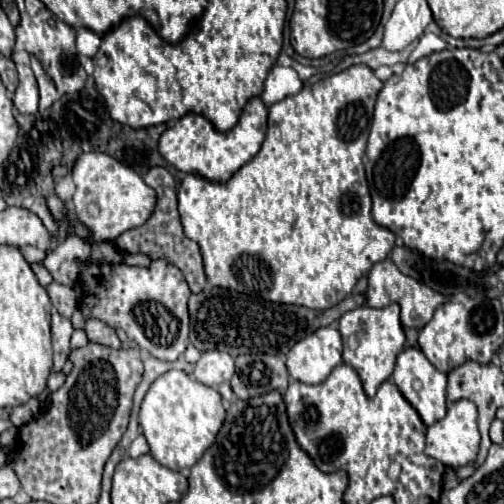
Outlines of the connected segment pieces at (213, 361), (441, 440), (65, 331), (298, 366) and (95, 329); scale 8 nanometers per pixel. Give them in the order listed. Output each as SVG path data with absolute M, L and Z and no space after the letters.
M205 352L199 362L195 364L195 378L205 386L219 386L223 382L229 382L235 374L235 362L227 352Z
M461 400L449 406L447 416L439 422L435 422L433 426L427 428L427 456L443 462L447 468L459 468L459 466L467 466L471 462L475 462L477 454L479 454L479 430L477 430L477 406L473 406L473 402L469 400Z
M57 310L51 312L51 334L53 334L53 368L61 370L71 348L69 348L69 338L73 334L73 326L67 318L63 318Z
M321 328L309 338L297 342L287 354L287 370L291 378L303 384L323 382L335 366L341 364L341 334L335 328Z
M89 320L87 326L85 326L85 334L91 342L97 342L97 344L103 344L103 346L109 346L109 348L121 348L119 338L101 320Z

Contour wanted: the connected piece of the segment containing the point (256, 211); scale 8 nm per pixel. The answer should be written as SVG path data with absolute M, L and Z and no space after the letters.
M361 64L351 66L351 68L347 68L335 76L323 78L311 86L305 86L299 94L287 96L269 108L269 128L267 128L265 142L261 144L261 150L257 152L257 156L251 162L241 166L231 176L229 182L219 184L219 182L211 182L207 178L195 176L195 174L187 174L183 178L181 188L177 192L179 214L181 214L185 234L191 240L195 240L201 248L205 276L207 276L209 284L221 286L227 290L235 290L241 294L249 294L249 296L259 296L259 298L265 298L271 302L309 306L313 310L327 310L327 308L335 306L337 302L341 302L345 296L349 296L351 290L355 288L357 280L363 274L369 274L373 264L377 264L389 256L391 248L395 246L395 234L373 222L373 218L371 218L371 196L369 196L369 188L367 188L367 180L365 180L365 172L363 172L365 142L367 142L369 128L371 128L375 98L377 98L381 86L383 86L383 82L373 74L373 70L369 66L361 66Z

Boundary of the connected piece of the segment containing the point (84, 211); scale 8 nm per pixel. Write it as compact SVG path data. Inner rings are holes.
M101 152L79 156L73 166L73 182L77 186L71 200L75 214L83 222L83 226L89 228L91 240L95 244L113 242L123 232L143 226L157 202L155 190L149 188L135 170Z

